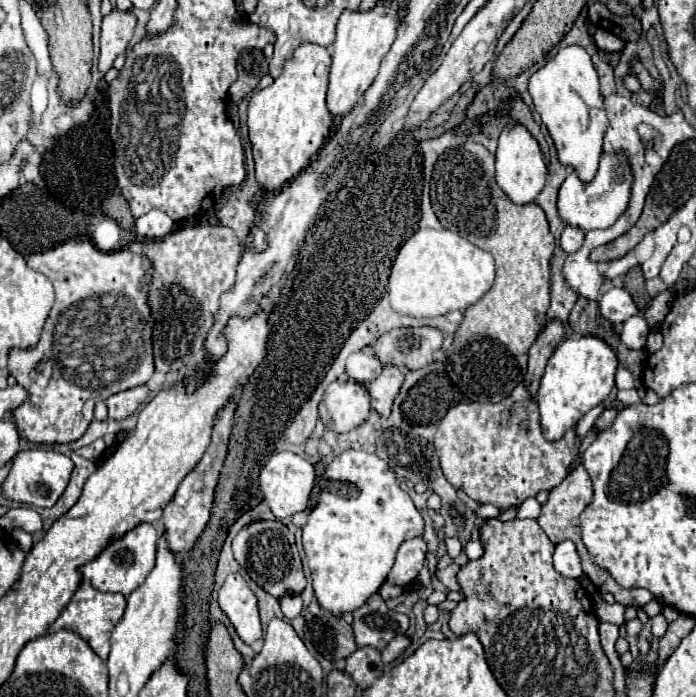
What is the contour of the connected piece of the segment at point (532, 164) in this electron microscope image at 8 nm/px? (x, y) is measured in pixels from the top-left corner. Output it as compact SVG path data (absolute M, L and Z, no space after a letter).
M514 125L510 129L502 129L498 137L498 151L496 151L496 181L500 189L516 203L526 205L532 203L534 197L542 191L546 183L546 163L544 155L538 147L538 141L530 135L524 125Z

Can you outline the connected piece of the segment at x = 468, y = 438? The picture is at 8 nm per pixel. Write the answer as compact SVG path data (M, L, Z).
M524 385L500 403L460 403L438 425L434 447L446 479L478 503L514 507L538 491L550 491L568 475L580 441L570 429L560 441L546 441L538 427L538 405Z

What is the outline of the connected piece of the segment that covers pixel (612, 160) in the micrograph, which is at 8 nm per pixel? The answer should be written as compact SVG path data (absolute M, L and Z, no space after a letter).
M602 155L596 179L592 183L580 183L578 175L572 171L560 187L558 193L558 215L564 223L572 227L580 227L584 231L590 229L606 229L616 223L616 219L628 207L628 195L632 189L632 171L624 155Z

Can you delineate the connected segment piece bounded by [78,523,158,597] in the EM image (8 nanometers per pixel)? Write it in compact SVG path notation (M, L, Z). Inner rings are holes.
M140 523L128 533L124 533L122 537L112 539L96 559L88 561L86 565L80 565L78 571L94 589L114 591L114 593L122 593L124 597L128 597L136 587L140 587L146 581L146 577L154 569L156 545L158 545L158 531L154 529L154 525Z

